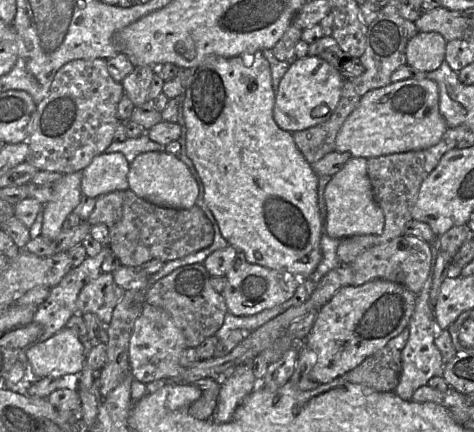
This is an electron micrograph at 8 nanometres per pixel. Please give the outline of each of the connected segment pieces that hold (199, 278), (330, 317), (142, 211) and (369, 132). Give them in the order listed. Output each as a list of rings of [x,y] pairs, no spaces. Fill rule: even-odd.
[[[203,263],[190,264],[180,267],[161,278],[145,292],[145,301],[166,311],[175,325],[182,331],[187,348],[196,348],[206,338],[215,335],[223,325],[228,312],[224,297],[212,287],[210,278],[211,276]]]
[[[383,279],[342,287],[320,308],[306,337],[305,344],[316,355],[310,378],[319,384],[329,383],[384,348],[392,338],[408,327],[416,298],[417,295],[402,284]]]
[[[128,189],[124,195],[121,218],[109,228],[108,247],[119,258],[121,265],[140,267],[150,260],[166,263],[183,258],[209,247],[213,240],[212,223],[198,206],[190,209],[160,207]]]
[[[427,78],[406,79],[370,90],[361,96],[359,104],[338,132],[334,150],[366,159],[418,151],[437,144],[447,129],[439,111],[437,83]]]

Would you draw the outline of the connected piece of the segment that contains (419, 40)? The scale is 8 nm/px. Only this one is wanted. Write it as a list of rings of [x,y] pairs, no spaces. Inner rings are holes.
[[[418,32],[406,46],[406,64],[423,72],[434,71],[445,60],[447,41],[437,32]]]

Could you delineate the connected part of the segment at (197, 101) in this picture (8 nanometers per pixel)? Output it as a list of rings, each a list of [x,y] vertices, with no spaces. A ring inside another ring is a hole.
[[[261,50],[256,51],[253,56],[242,54],[240,56],[235,57],[221,57],[221,56],[210,56],[206,58],[199,66],[196,68],[191,68],[192,74],[187,79],[186,85],[184,87],[184,92],[182,96],[175,97],[173,99],[178,99],[178,121],[177,123],[181,126],[181,130],[184,129],[184,135],[185,135],[185,148],[186,148],[186,154],[189,157],[189,159],[193,162],[193,165],[203,183],[204,186],[204,201],[209,210],[212,212],[214,218],[217,221],[218,227],[220,229],[220,233],[222,237],[228,242],[229,245],[232,245],[237,251],[243,252],[245,255],[246,260],[248,263],[256,264],[260,266],[264,266],[270,269],[278,270],[278,271],[285,271],[289,272],[291,274],[296,275],[298,278],[303,280],[303,278],[309,278],[313,275],[315,270],[317,269],[318,264],[320,263],[322,259],[322,253],[321,253],[321,246],[320,246],[320,239],[322,234],[322,219],[320,216],[320,211],[318,207],[318,182],[319,178],[318,175],[313,171],[311,164],[307,162],[305,157],[302,155],[302,153],[297,148],[293,134],[289,131],[284,131],[281,129],[275,122],[273,117],[273,108],[275,104],[275,91],[273,89],[272,85],[272,77],[271,77],[271,68],[269,62],[264,58],[264,55]]]

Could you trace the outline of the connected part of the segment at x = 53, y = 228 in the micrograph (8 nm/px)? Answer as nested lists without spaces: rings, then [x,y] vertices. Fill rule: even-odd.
[[[82,171],[64,174],[52,187],[53,197],[43,206],[41,236],[55,240],[66,217],[80,203]]]

